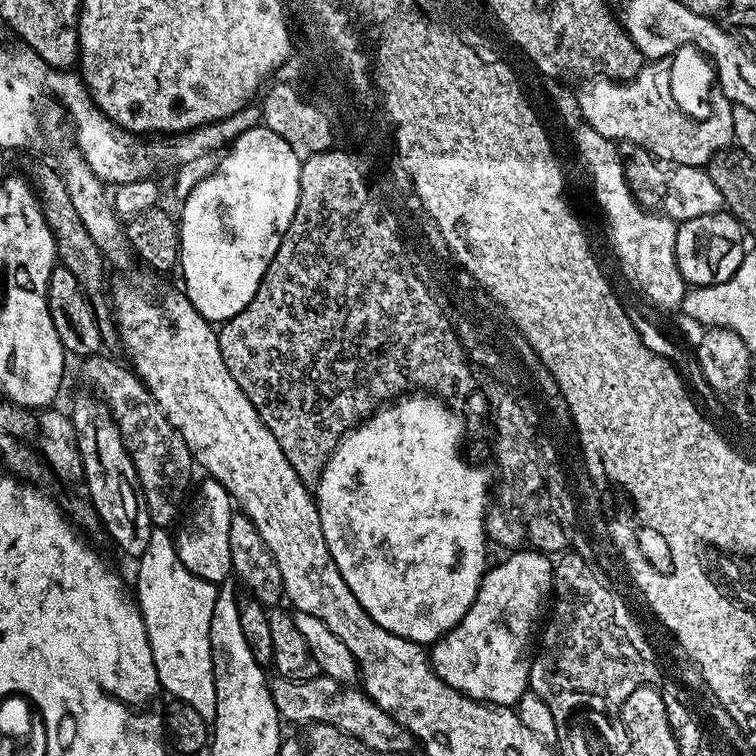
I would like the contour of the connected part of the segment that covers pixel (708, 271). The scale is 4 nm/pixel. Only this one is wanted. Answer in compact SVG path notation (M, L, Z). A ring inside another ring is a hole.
M727 210L714 214L702 214L702 218L690 218L683 221L676 230L676 261L678 270L682 274L685 285L695 287L709 287L712 284L726 282L739 268L746 253L746 233L735 216Z

